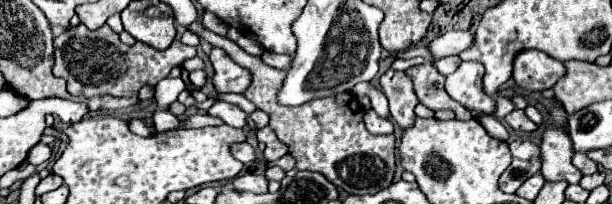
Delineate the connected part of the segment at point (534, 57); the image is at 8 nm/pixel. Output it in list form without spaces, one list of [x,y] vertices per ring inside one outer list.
[[[535,49],[521,51],[515,57],[515,65],[513,65],[515,83],[529,91],[551,89],[565,73],[567,73],[565,63]]]

